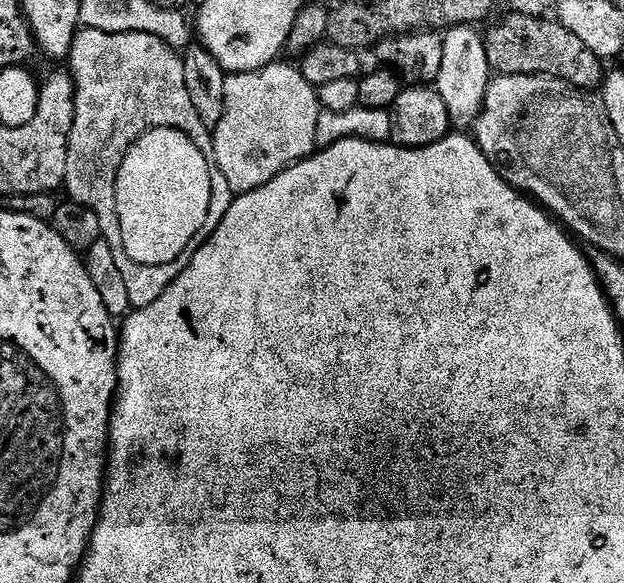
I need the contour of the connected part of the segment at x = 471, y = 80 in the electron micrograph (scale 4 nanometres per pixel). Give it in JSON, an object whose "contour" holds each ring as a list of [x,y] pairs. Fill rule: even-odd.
{"contour":[[[455,25],[443,34],[442,71],[438,71],[438,79],[434,82],[442,99],[446,99],[446,109],[450,111],[453,126],[460,131],[468,131],[475,126],[484,107],[484,96],[490,80],[484,37],[476,34],[476,31],[470,25]]]}

